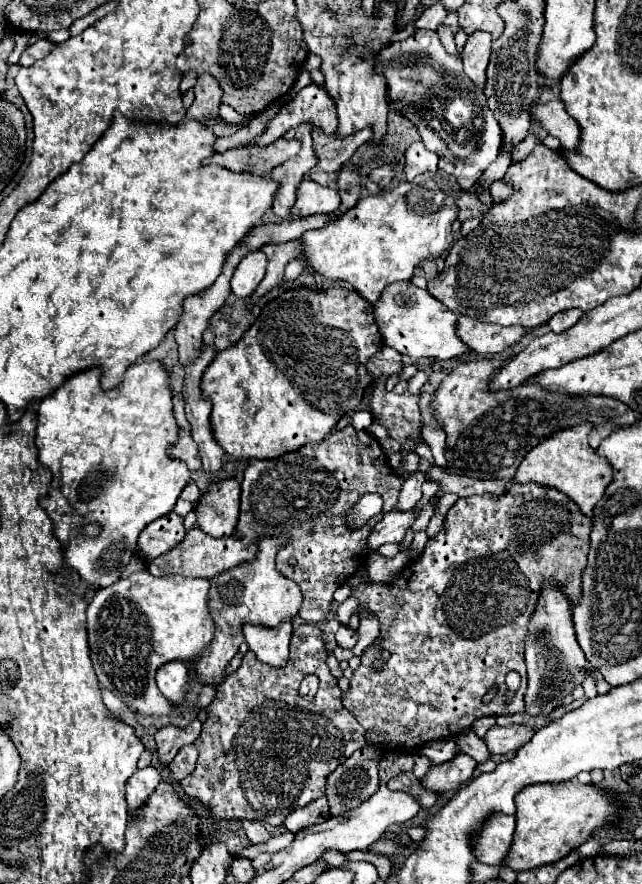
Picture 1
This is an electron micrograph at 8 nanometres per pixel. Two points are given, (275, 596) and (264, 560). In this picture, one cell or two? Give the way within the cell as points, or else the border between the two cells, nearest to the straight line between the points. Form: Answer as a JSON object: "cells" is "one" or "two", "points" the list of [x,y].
{"cells":"one","points":[[275,594]]}

